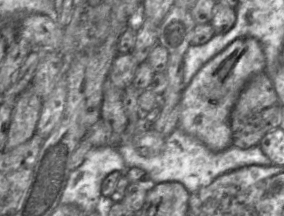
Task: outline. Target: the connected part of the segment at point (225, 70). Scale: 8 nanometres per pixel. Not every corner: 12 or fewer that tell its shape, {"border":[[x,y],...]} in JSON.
{"border":[[253,37],[234,40],[195,74],[178,127],[211,151],[232,146],[231,111],[263,72]]}

